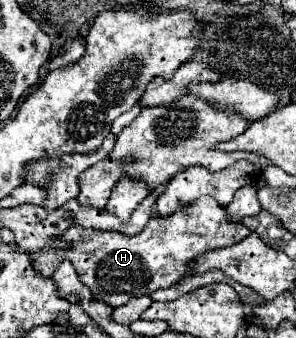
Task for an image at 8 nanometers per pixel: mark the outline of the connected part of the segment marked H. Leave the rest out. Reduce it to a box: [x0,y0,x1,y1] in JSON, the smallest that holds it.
[29,197,251,307]

